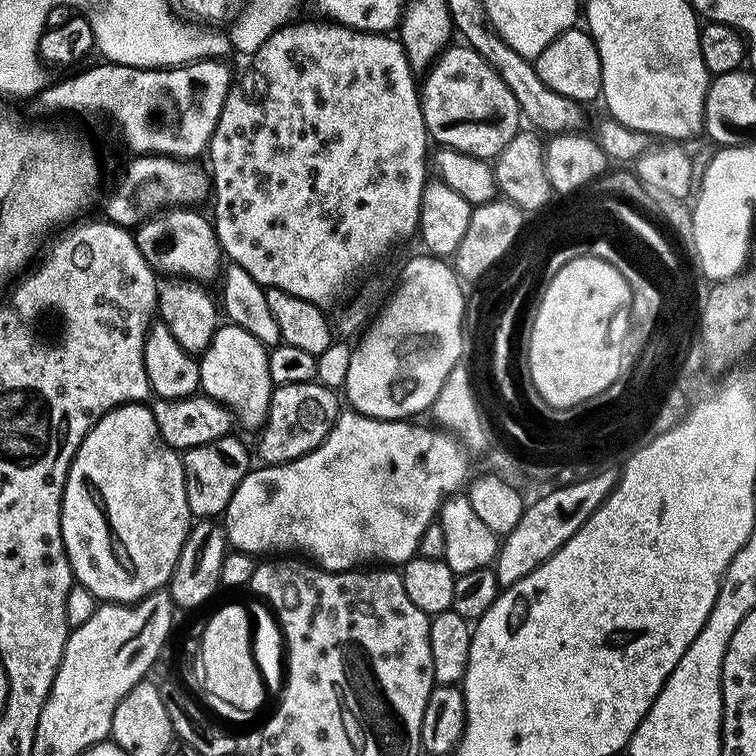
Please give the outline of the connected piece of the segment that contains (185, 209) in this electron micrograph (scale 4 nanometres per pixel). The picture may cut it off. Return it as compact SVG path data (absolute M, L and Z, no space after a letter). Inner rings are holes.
M168 206L165 212L143 221L135 229L138 250L146 258L148 265L157 273L168 278L187 278L197 282L215 281L222 272L222 253L216 241L216 230L211 219L208 220L192 206Z

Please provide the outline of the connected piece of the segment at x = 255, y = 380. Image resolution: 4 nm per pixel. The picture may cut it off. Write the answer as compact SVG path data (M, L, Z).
M221 323L216 329L214 338L210 338L210 346L199 357L200 392L209 400L224 405L237 421L246 427L259 430L270 406L272 389L268 365L268 349L258 338L253 338L242 326Z

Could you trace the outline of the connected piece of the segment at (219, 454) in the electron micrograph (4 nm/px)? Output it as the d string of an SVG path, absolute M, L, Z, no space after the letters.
M229 434L220 440L215 440L209 444L202 446L194 446L187 449L183 453L184 461L184 481L186 482L186 502L190 506L193 517L196 518L220 518L228 508L230 498L234 498L234 490L238 490L238 486L242 482L242 478L246 478L250 471L250 463L248 464L248 452L250 456L250 448L243 444L240 440L235 440L235 435Z

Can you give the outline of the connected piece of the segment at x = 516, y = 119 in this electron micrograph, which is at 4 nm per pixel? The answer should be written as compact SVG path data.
M449 46L423 73L420 105L428 135L437 145L491 161L522 128L522 115L514 94L493 65L469 46Z

